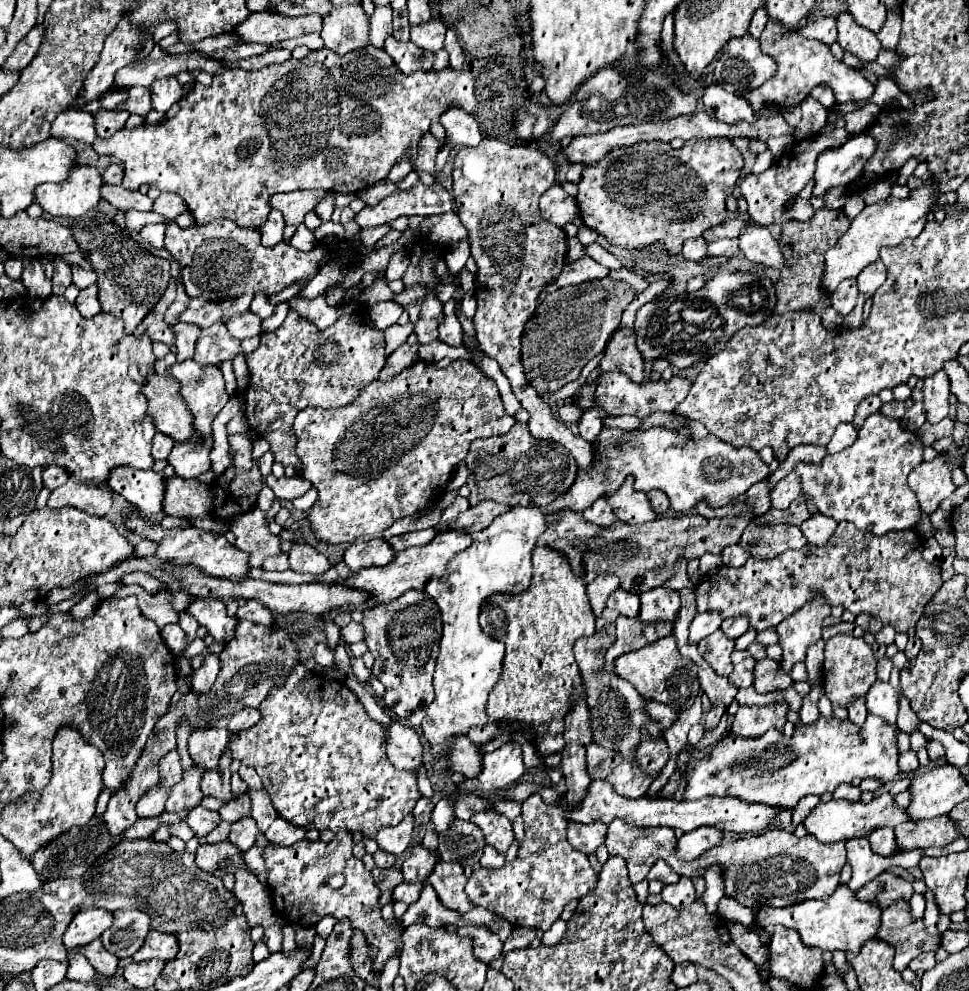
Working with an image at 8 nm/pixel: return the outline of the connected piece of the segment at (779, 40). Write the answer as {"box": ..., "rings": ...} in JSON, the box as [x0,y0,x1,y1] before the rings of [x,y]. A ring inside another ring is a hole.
{"box":[747,22,875,110],"rings":[[[767,22],[759,42],[761,42],[761,50],[765,50],[765,54],[775,58],[777,74],[769,82],[765,82],[765,86],[761,86],[761,90],[753,90],[753,94],[749,94],[747,100],[753,106],[753,110],[763,108],[765,104],[777,104],[777,106],[801,104],[811,90],[811,84],[831,86],[837,102],[869,100],[875,92],[875,86],[859,70],[849,68],[847,64],[837,60],[831,54],[827,44],[823,44],[819,40],[809,40],[803,34],[799,34],[797,30],[785,32],[785,30],[781,30],[781,26]]]}

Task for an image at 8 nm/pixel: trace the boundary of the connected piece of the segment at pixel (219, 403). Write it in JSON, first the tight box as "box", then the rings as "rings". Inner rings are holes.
{"box":[169,360,229,440],"rings":[[[185,360],[173,364],[169,372],[181,384],[181,394],[195,418],[197,432],[211,440],[211,422],[229,402],[221,370],[215,366],[201,366],[195,360]]]}

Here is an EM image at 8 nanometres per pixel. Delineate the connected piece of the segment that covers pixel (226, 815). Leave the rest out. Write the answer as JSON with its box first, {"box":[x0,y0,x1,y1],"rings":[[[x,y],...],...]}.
{"box":[219,794,251,822],"rings":[[[243,794],[241,798],[235,798],[231,802],[227,802],[225,806],[219,808],[219,814],[223,820],[227,822],[237,822],[239,818],[245,818],[245,816],[251,816],[251,798],[247,794]]]}

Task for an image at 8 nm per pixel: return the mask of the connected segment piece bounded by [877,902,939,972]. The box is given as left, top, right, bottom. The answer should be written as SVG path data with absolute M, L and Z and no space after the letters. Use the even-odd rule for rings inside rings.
M899 902L897 906L889 906L887 910L883 910L881 914L881 926L879 926L879 932L877 932L877 938L879 940L885 940L889 942L893 948L895 948L895 970L905 970L909 966L909 962L921 954L921 952L927 952L927 950L937 950L939 948L939 938L927 938L925 932L923 932L923 922L919 924L913 924L911 922L911 916L909 916L909 904L907 902Z

